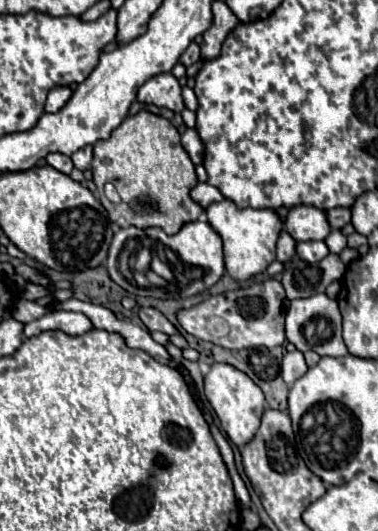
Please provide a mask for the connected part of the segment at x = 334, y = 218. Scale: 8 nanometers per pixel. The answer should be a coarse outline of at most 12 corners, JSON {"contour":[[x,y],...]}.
{"contour":[[335,207],[327,211],[331,229],[341,229],[351,221],[351,209]]}

